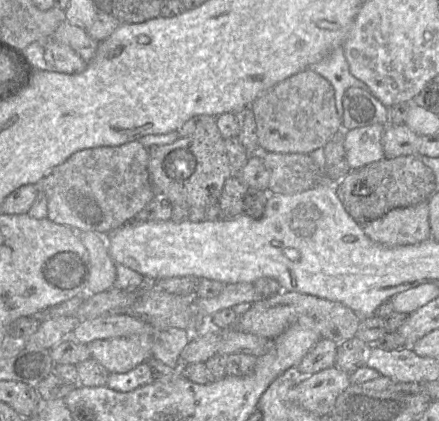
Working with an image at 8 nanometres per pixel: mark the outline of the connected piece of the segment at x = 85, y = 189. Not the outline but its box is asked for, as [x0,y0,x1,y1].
[39,140,154,236]

